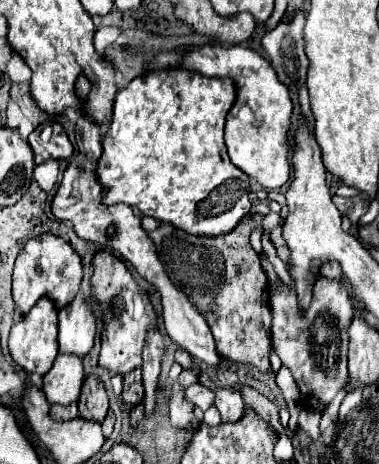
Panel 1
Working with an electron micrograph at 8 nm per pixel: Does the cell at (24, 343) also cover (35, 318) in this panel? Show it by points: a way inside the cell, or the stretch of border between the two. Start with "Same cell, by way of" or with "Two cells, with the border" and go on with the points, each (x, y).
Same cell, by way of (30, 331)

